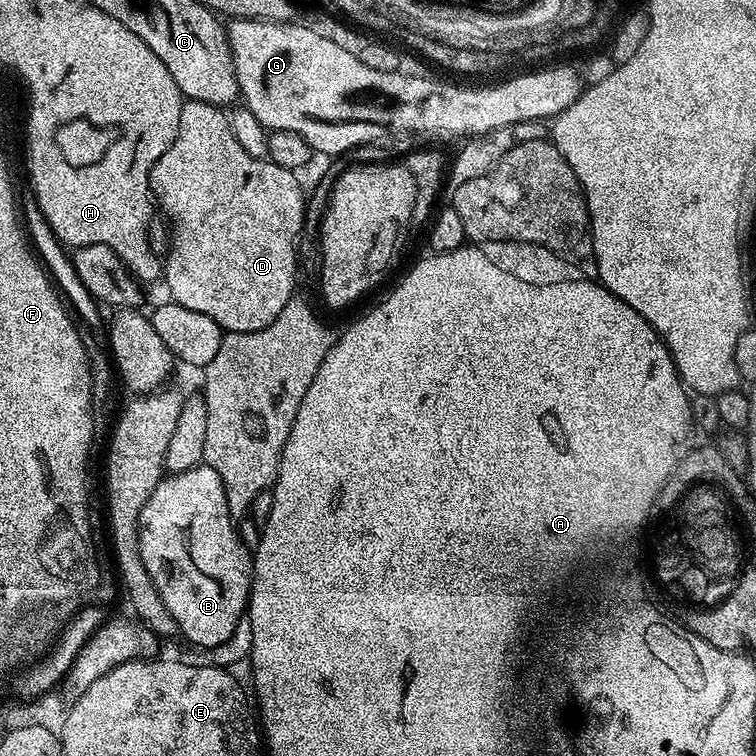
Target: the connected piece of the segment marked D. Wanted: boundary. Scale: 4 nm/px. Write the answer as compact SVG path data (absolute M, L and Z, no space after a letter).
M185 99L180 111L178 134L170 150L166 150L166 154L162 154L162 158L154 162L148 176L150 196L155 207L159 211L161 208L165 218L172 223L172 245L168 248L168 260L166 256L162 264L162 280L163 283L168 283L168 292L172 295L169 296L171 303L186 306L186 310L198 310L198 314L206 314L206 318L214 318L214 322L218 322L218 326L225 333L262 330L262 326L270 326L270 322L274 322L274 318L282 314L282 306L286 306L286 302L293 299L295 293L292 291L296 288L296 244L298 248L298 241L304 231L306 192L300 189L300 180L296 176L299 175L293 169L278 166L267 158L259 160L246 154L246 150L242 150L242 145L235 140L230 130L230 122L223 107Z

